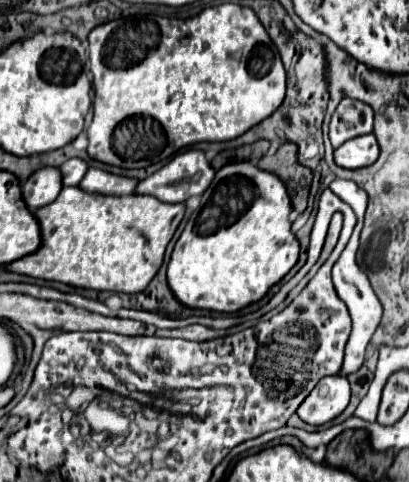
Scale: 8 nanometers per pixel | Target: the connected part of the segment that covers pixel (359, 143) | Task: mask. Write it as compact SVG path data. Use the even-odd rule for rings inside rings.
M366 134L362 138L352 138L334 150L334 162L342 168L364 168L376 162L380 154L380 146L374 134Z

